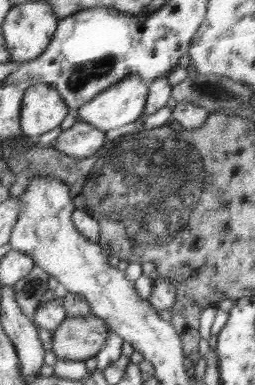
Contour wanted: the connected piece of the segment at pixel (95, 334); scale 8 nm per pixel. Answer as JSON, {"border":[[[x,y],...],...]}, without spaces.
{"border":[[[93,314],[65,318],[52,332],[48,348],[59,359],[86,360],[93,357],[107,339],[110,327]]]}

